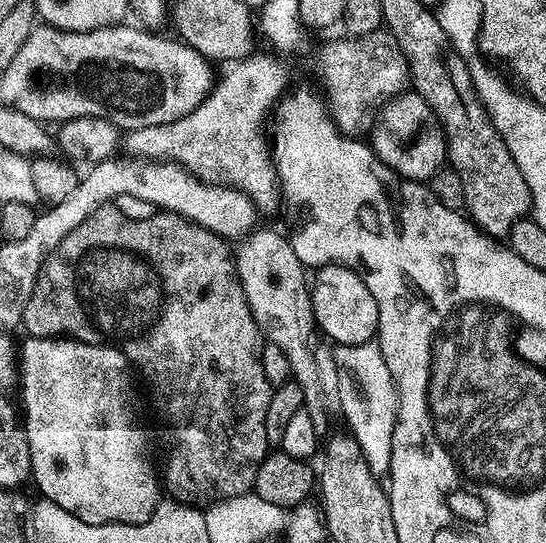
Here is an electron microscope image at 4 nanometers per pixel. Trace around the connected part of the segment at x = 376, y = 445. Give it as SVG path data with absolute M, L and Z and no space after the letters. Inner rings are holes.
M376 342L358 346L337 344L333 356L338 368L338 390L335 395L348 419L347 431L352 433L352 437L362 448L373 476L383 477L390 466L396 425L396 383L390 374L390 366L386 366L386 358L382 358L382 350Z

